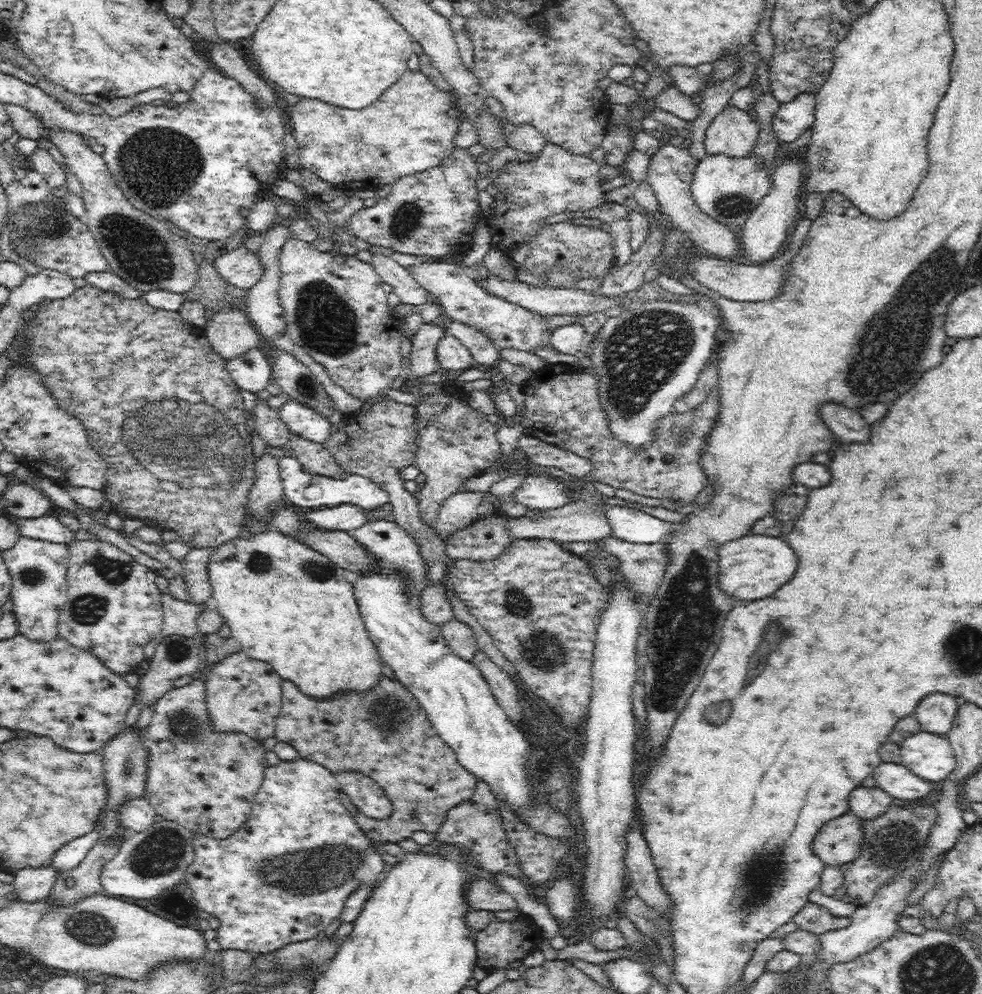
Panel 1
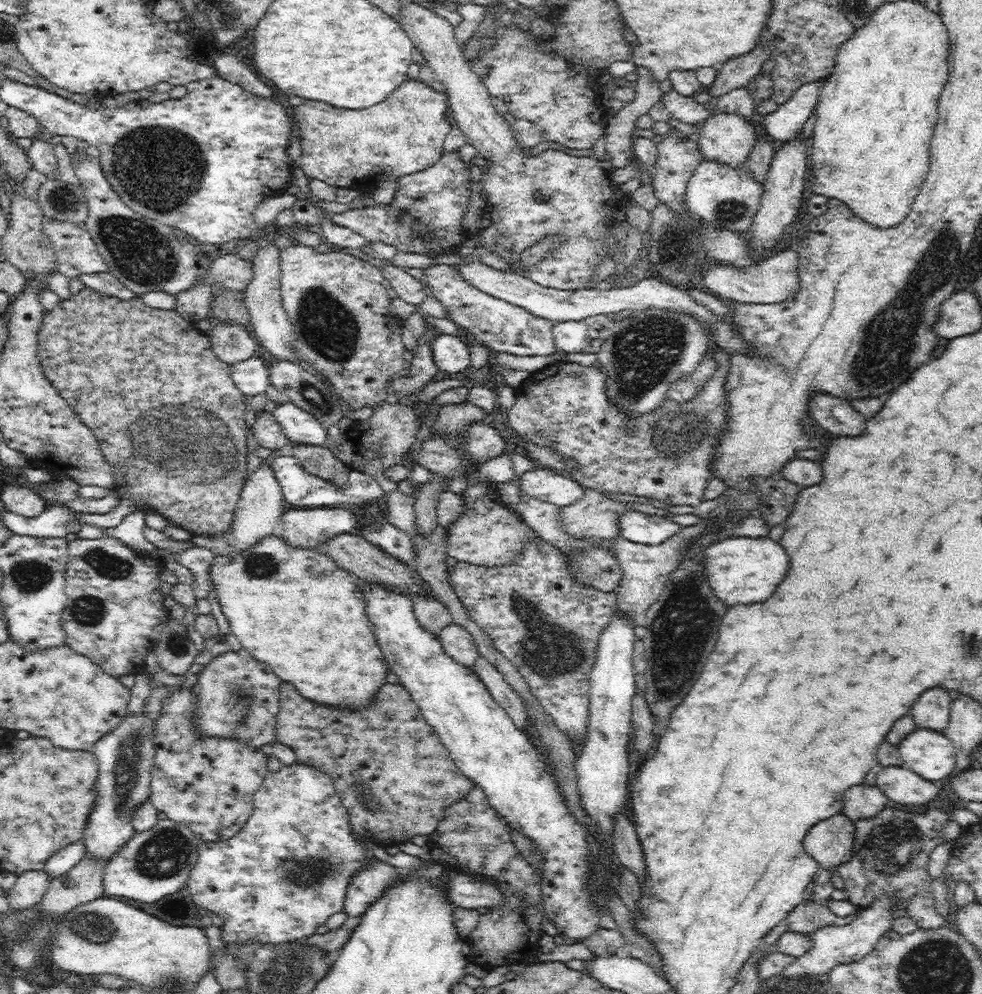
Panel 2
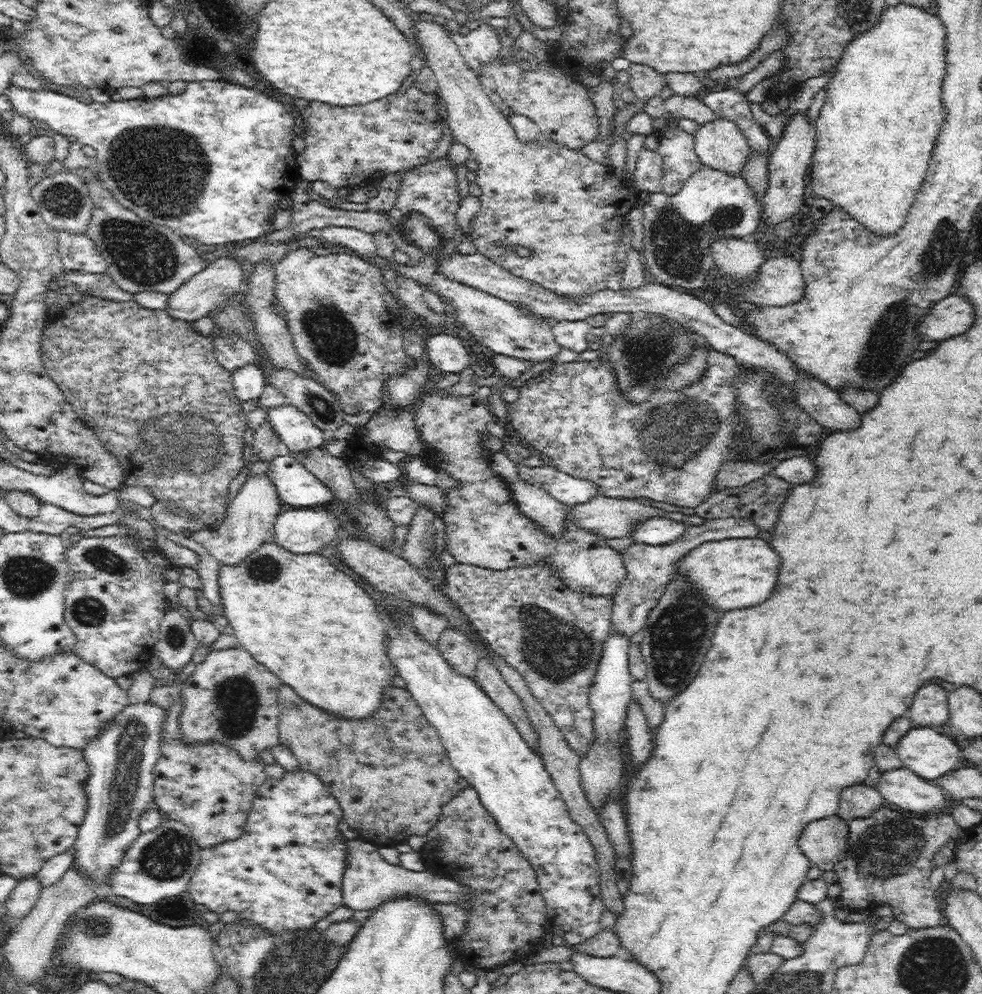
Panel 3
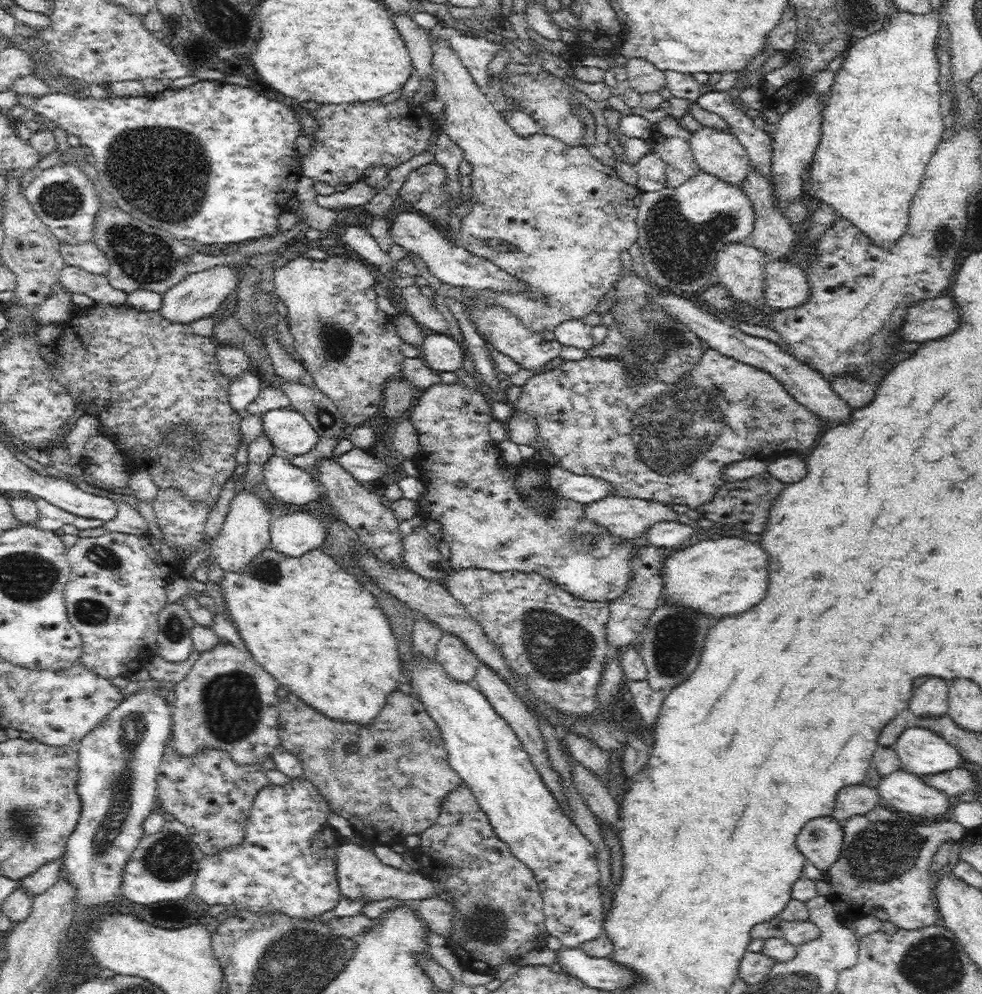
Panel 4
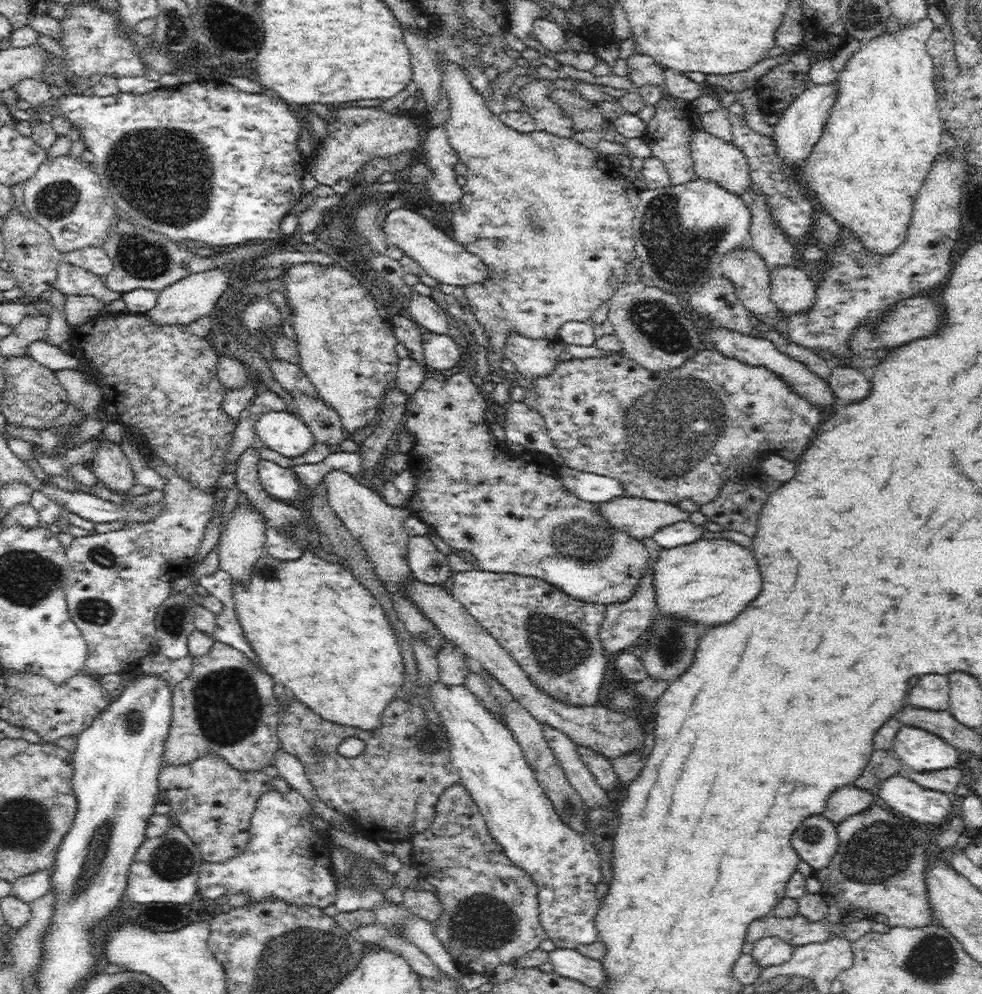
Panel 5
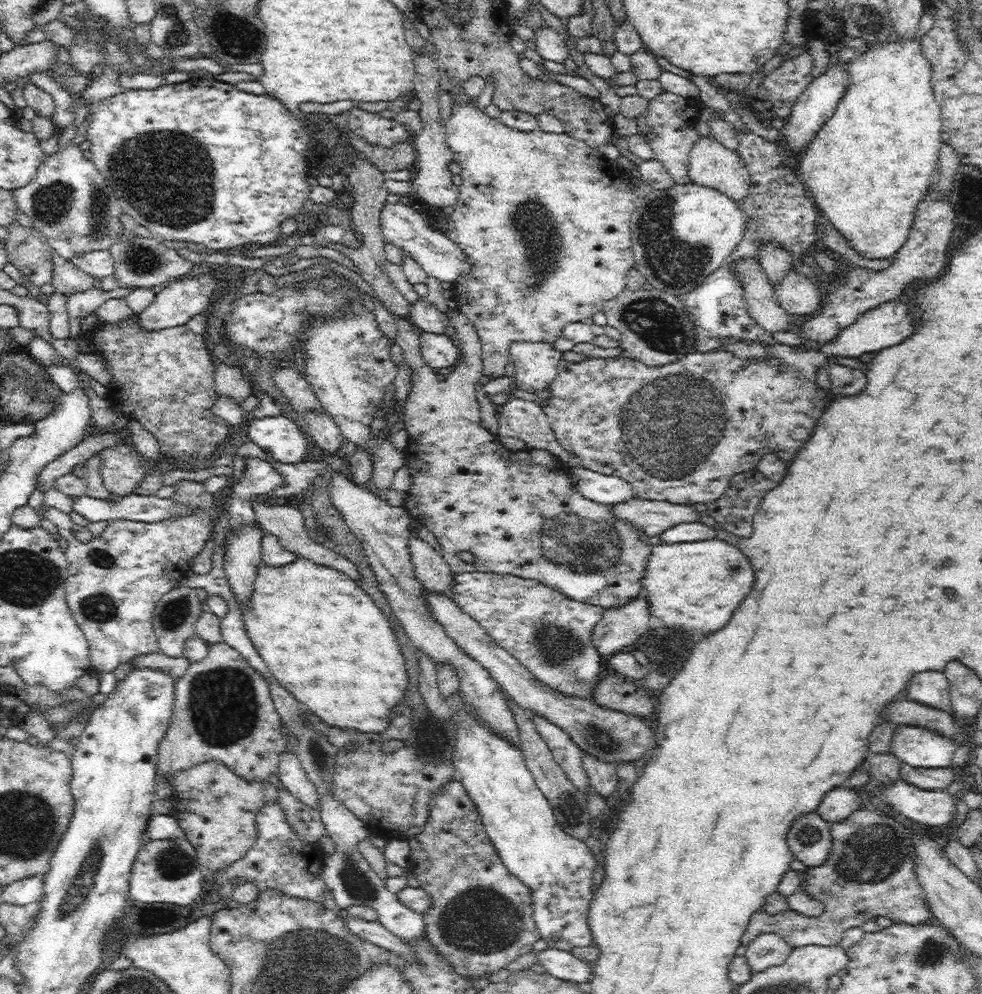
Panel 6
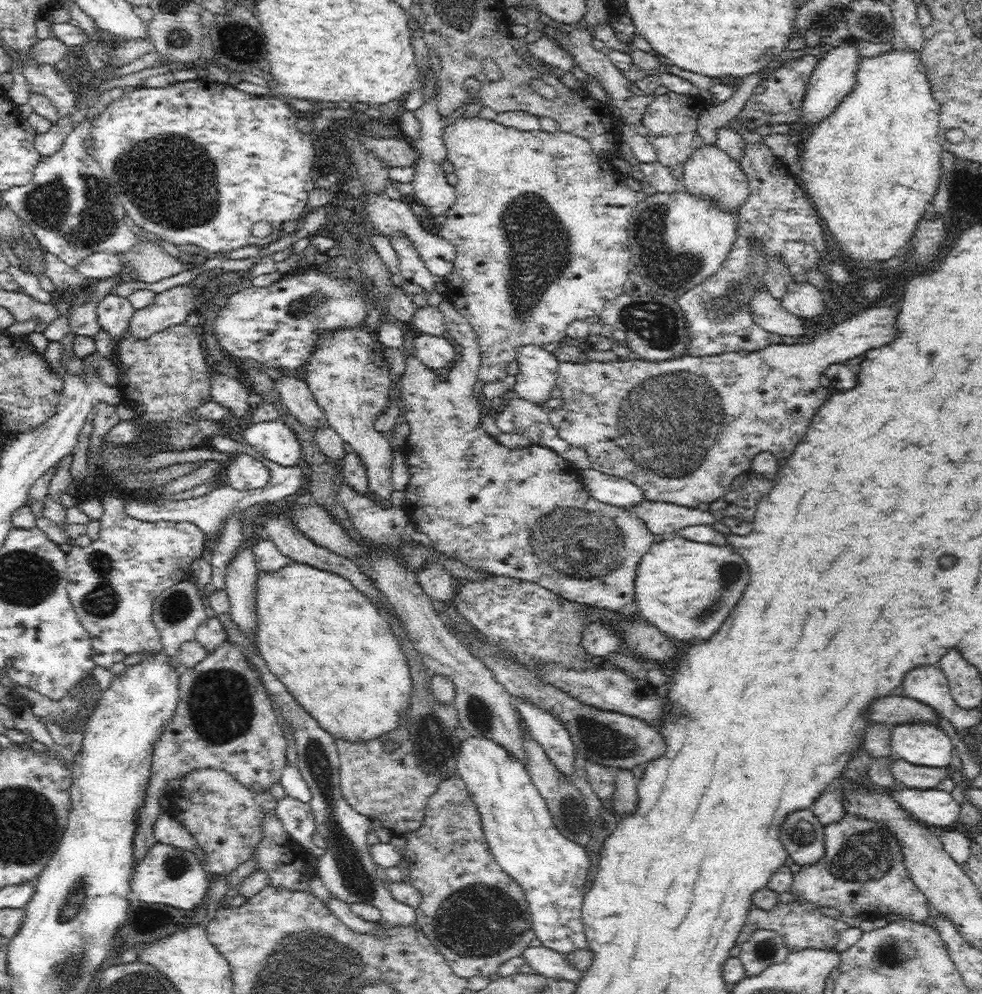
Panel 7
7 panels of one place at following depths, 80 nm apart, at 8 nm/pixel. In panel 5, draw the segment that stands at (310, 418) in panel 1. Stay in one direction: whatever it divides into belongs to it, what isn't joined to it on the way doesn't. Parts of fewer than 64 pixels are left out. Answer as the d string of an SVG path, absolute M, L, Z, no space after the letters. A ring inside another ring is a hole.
M288 410L261 414L254 429L258 443L290 458L304 454L315 443L306 423Z

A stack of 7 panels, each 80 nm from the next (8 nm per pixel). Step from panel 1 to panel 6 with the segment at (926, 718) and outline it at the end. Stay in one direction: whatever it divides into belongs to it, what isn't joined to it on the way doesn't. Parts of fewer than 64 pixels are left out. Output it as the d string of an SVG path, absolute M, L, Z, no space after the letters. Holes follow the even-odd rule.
M928 670L928 672L914 674L906 692L909 700L946 711L956 718L951 712L949 680L943 671Z

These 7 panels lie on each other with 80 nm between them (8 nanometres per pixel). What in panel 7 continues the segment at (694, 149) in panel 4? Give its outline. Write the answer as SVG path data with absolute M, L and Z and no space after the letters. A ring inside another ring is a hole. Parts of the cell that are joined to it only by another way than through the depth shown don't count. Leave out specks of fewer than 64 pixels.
M704 144L692 152L683 166L681 188L692 195L712 199L712 203L725 212L738 212L749 197L748 177L740 169L739 162L715 144Z

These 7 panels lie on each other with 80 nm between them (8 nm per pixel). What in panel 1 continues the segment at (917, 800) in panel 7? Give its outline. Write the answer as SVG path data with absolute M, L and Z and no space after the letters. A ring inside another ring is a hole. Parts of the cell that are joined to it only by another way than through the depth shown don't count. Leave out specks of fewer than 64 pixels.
M903 763L879 764L872 774L877 785L888 792L892 798L919 800L933 790L931 781L916 776Z

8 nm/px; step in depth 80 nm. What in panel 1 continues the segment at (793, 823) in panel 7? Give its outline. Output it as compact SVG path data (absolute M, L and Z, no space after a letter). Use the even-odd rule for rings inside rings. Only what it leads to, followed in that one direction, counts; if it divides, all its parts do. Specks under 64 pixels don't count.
M846 812L832 818L812 842L812 851L825 865L843 865L860 856L863 820Z

